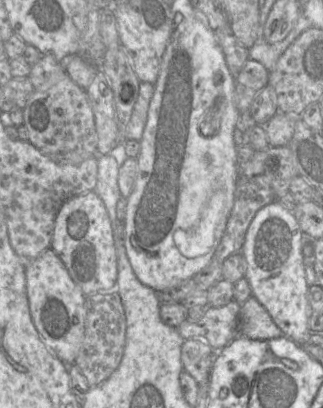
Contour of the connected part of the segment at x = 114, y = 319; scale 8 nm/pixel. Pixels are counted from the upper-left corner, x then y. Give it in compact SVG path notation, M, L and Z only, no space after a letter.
M97 292L86 297L86 327L84 339L74 364L86 377L90 387L100 385L118 368L126 342L126 315L119 293Z

